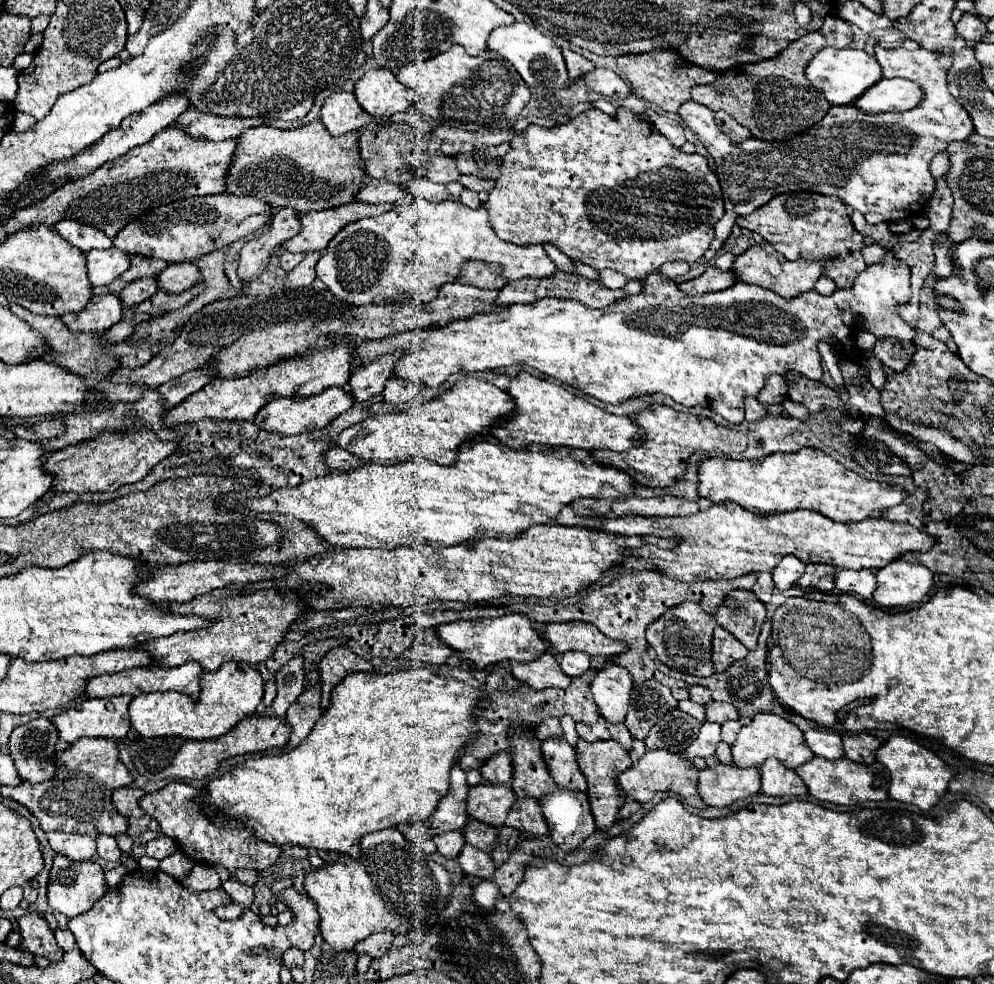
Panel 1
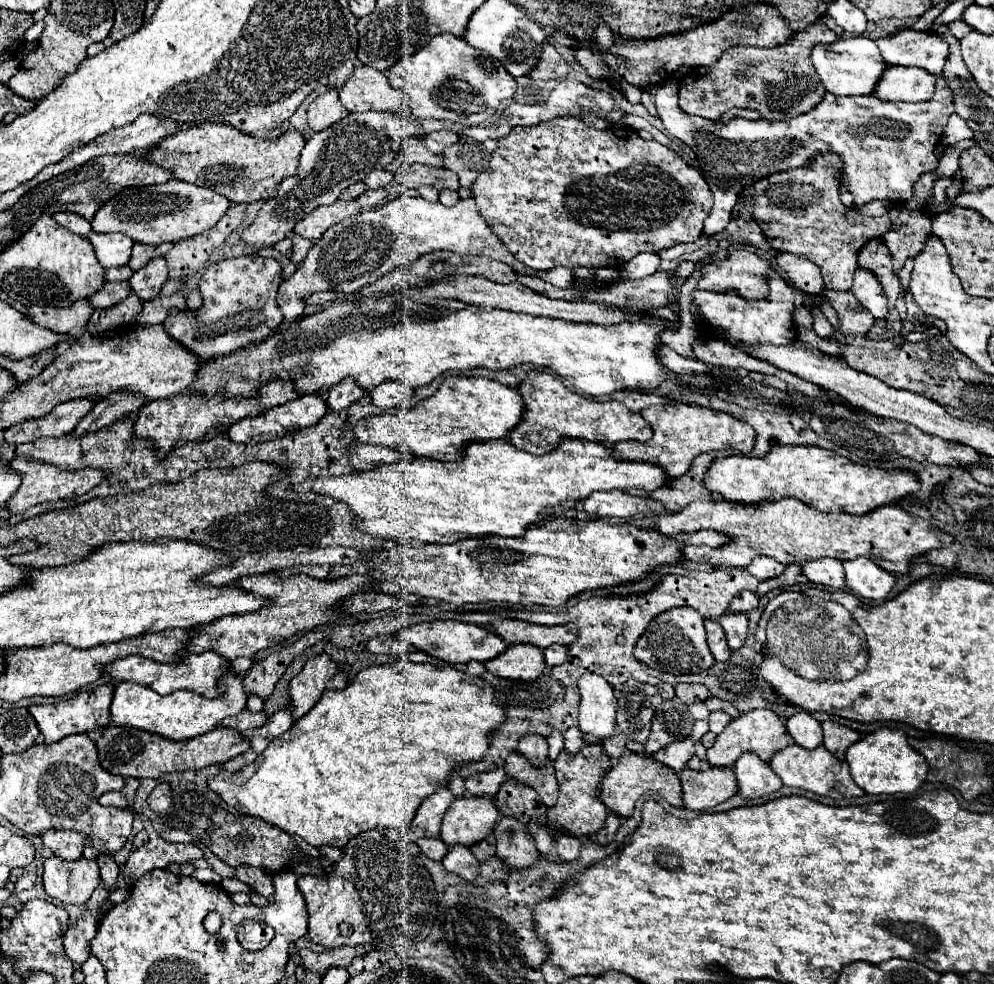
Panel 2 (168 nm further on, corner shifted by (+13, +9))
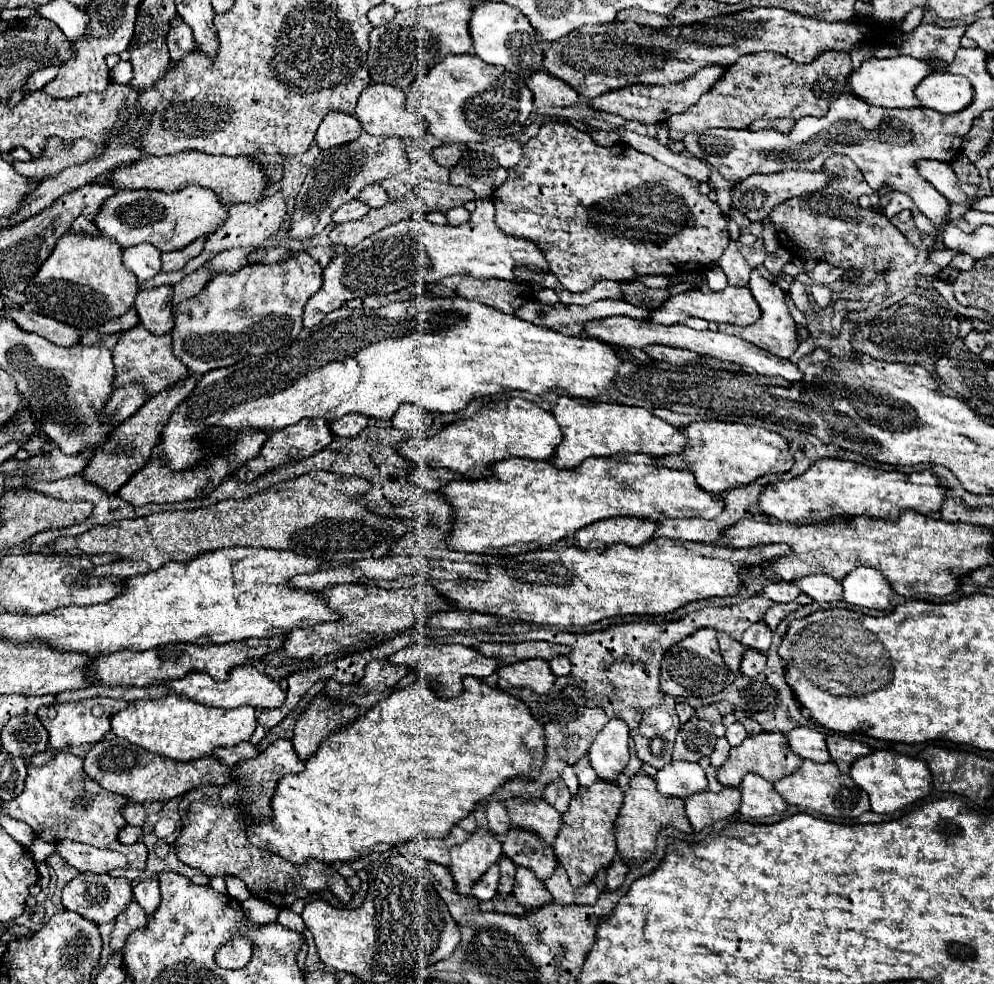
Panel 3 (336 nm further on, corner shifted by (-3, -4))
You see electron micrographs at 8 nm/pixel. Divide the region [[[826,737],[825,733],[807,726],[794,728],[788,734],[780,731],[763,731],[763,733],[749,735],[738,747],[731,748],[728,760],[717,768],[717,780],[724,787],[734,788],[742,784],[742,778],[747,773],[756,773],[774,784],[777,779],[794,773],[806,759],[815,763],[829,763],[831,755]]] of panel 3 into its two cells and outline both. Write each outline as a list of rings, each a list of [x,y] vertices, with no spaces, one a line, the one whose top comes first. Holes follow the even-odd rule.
[[[807,726],[794,728],[787,734],[792,752],[815,763],[829,763],[831,760],[826,737],[825,733]]]
[[[763,731],[763,733],[749,735],[738,747],[731,748],[728,760],[717,768],[716,777],[721,785],[727,788],[739,787],[742,784],[742,778],[747,773],[756,773],[769,783],[774,784],[777,779],[794,773],[804,760],[803,757],[792,752],[787,734],[780,731]]]

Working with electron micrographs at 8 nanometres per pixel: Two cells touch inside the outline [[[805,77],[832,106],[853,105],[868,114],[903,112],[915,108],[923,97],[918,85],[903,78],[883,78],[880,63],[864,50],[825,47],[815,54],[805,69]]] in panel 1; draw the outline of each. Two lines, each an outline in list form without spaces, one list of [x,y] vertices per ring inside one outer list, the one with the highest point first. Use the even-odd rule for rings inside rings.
[[[825,47],[815,54],[805,69],[805,77],[814,90],[817,90],[832,106],[851,105],[860,98],[869,87],[876,86],[883,78],[880,63],[875,56],[868,55],[864,50],[834,49]]]
[[[881,78],[876,86],[869,87],[851,105],[868,114],[903,112],[915,108],[922,97],[923,90],[913,81]]]

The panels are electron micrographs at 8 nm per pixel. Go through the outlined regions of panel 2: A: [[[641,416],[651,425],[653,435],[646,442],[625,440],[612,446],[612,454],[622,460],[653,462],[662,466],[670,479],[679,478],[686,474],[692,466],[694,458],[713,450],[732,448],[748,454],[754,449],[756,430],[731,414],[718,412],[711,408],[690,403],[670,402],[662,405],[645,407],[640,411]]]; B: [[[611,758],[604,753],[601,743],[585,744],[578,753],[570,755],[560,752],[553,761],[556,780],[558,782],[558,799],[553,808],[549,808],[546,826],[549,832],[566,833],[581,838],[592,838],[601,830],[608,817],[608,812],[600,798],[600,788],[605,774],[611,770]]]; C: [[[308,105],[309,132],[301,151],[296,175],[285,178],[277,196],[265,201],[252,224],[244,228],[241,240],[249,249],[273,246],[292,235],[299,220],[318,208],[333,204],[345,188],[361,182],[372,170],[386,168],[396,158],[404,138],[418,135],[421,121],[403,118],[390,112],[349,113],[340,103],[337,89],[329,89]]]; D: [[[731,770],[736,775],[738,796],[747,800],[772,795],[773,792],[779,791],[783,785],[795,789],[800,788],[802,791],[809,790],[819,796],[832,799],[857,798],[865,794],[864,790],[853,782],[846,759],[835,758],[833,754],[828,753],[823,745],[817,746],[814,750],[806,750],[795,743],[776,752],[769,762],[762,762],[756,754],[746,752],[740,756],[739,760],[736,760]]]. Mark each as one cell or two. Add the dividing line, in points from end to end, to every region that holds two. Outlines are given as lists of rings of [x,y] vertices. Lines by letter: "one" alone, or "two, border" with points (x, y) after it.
A: one
B: one
C: two, border (348, 112), (344, 117), (327, 128), (309, 132)
D: two, border (767, 762), (775, 773), (783, 784)

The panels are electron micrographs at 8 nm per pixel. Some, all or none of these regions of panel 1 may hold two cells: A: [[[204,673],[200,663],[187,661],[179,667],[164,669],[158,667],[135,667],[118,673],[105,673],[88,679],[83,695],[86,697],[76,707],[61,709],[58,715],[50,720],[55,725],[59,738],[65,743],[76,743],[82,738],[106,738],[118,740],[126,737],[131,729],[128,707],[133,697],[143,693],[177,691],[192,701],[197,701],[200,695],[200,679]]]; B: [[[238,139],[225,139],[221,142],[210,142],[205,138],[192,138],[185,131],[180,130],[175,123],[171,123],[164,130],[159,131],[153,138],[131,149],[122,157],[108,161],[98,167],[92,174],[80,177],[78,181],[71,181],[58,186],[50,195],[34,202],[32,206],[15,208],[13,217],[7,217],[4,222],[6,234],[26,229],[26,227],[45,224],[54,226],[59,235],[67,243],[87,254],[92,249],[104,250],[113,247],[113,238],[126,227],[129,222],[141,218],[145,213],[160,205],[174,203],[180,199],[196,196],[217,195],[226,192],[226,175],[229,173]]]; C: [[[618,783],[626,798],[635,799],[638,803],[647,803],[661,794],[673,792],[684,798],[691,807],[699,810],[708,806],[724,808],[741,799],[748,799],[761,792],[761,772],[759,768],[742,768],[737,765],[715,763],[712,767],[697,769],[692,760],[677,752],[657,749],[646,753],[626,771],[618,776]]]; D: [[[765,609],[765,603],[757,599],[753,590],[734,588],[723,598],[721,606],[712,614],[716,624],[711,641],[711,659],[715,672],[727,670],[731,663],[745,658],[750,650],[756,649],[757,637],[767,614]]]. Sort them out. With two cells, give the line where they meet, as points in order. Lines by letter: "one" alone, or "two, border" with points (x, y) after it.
A: two, border (132, 697), (129, 694), (120, 694), (117, 696), (86, 698)
B: two, border (53, 225), (63, 218), (75, 219), (98, 228), (112, 240)
C: two, border (700, 770), (697, 775), (697, 794), (708, 805)
D: two, border (716, 626), (720, 625), (728, 630), (749, 650)

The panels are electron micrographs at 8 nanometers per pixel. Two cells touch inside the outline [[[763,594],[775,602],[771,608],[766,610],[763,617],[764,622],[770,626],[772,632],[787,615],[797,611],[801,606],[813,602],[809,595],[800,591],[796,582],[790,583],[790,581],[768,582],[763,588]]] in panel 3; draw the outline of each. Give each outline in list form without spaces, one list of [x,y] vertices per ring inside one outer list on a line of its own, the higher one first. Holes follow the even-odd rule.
[[[777,581],[768,582],[763,588],[763,594],[775,603],[789,603],[795,601],[801,591],[796,586],[796,582]]]
[[[800,593],[798,598],[795,601],[789,603],[774,603],[771,608],[766,610],[766,614],[764,614],[763,620],[766,622],[766,625],[770,626],[772,632],[776,629],[778,623],[785,619],[787,615],[790,613],[797,611],[801,606],[808,605],[812,603],[813,600],[809,595],[805,595],[805,593]]]

